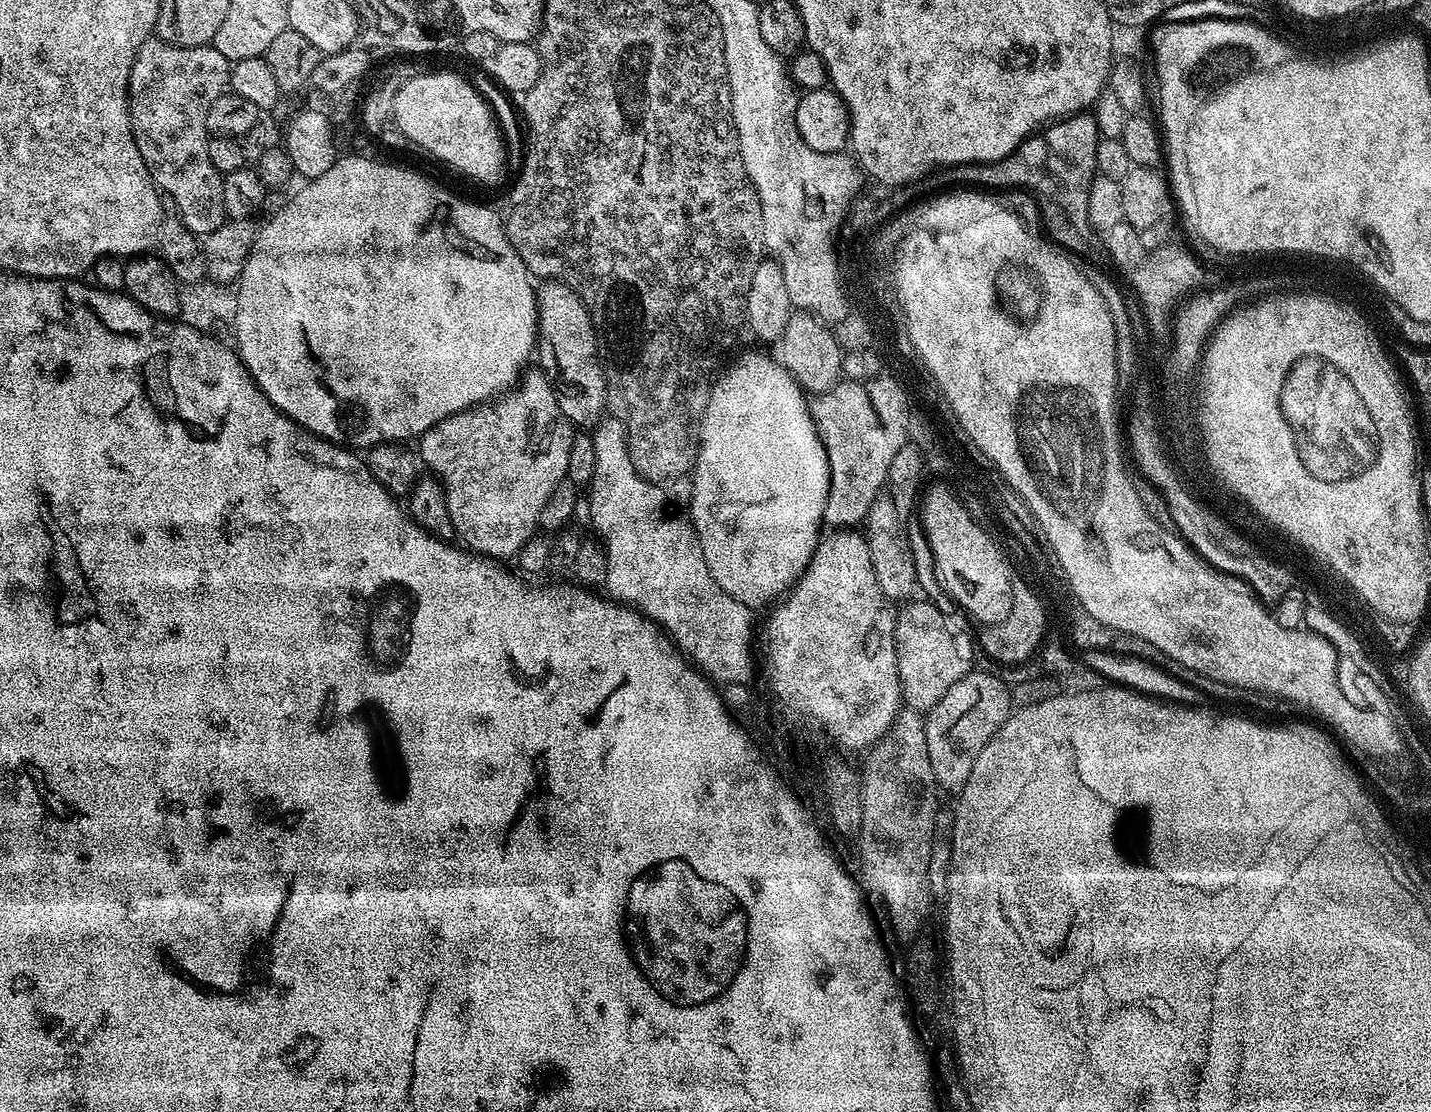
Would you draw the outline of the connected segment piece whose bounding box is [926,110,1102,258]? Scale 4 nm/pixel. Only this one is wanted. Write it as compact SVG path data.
M1085 110L1049 123L1043 130L1037 131L1020 143L1006 158L996 160L993 164L957 164L955 168L949 168L947 171L937 170L927 177L926 184L929 184L932 190L968 185L983 186L988 190L1019 190L1027 193L1035 200L1043 231L1050 237L1053 245L1059 246L1065 253L1076 258L1092 256L1096 252L1096 246L1098 250L1098 233L1090 223L1088 195L1092 179L1098 174L1096 155L1101 138L1093 113Z

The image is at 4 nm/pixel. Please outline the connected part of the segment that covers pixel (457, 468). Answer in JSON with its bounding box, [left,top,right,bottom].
[419,370,573,553]

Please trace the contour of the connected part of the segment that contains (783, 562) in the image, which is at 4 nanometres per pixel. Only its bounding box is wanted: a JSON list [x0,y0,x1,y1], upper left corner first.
[686,350,828,609]

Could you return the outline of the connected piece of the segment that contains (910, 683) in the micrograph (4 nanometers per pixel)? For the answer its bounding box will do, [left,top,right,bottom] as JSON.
[895,602,973,714]

